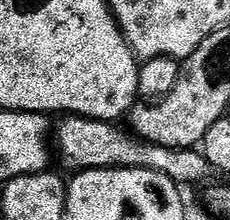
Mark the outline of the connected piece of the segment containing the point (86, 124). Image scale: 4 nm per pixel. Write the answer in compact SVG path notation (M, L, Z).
M68 115L60 126L54 129L54 145L66 160L72 161L73 170L86 169L149 169L166 174L171 181L181 187L196 185L199 181L207 182L208 176L214 173L211 163L204 157L199 148L171 149L142 141L127 128L119 129L119 124L111 121L99 121L90 117Z

